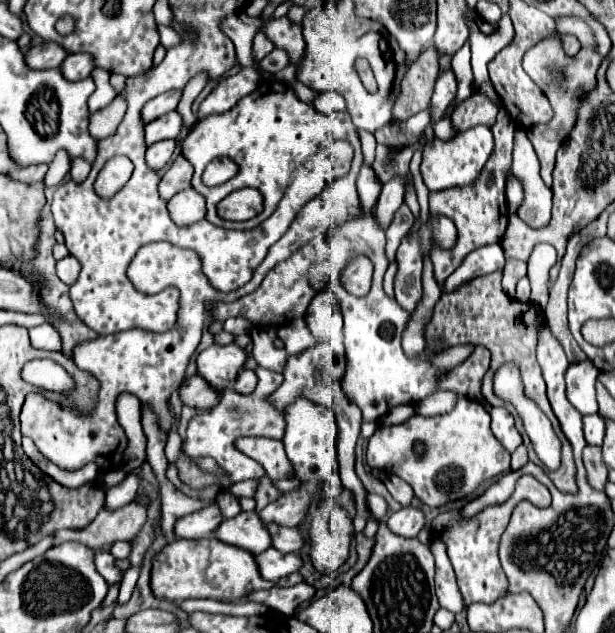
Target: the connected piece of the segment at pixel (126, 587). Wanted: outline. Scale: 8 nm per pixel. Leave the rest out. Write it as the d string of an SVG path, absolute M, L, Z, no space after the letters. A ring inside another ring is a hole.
M130 567L124 572L123 580L121 582L119 590L120 593L118 594L117 598L117 603L119 605L123 605L130 599L133 590L136 586L137 580L139 578L139 574L140 574L140 567L139 568Z

